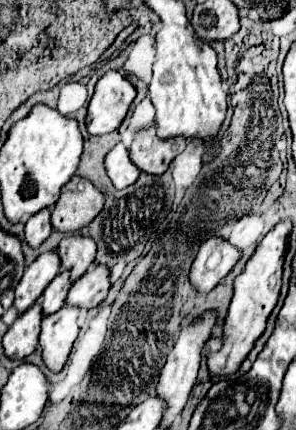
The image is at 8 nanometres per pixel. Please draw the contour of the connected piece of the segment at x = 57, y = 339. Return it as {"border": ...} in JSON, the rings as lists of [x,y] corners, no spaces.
{"border":[[[64,307],[56,311],[54,315],[48,315],[42,319],[42,333],[40,333],[40,351],[44,365],[58,373],[62,371],[72,343],[78,337],[78,313],[76,307]]]}

